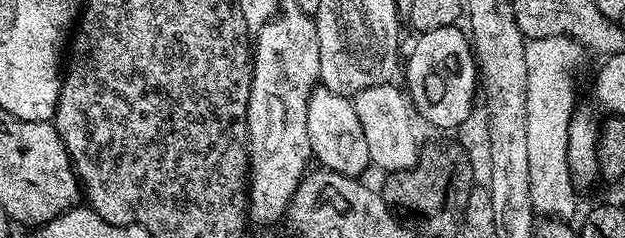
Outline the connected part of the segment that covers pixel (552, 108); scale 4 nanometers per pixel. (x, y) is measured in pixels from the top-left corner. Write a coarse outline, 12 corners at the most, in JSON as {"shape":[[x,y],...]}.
{"shape":[[527,42],[528,177],[535,212],[573,220],[574,70],[584,51]]}

